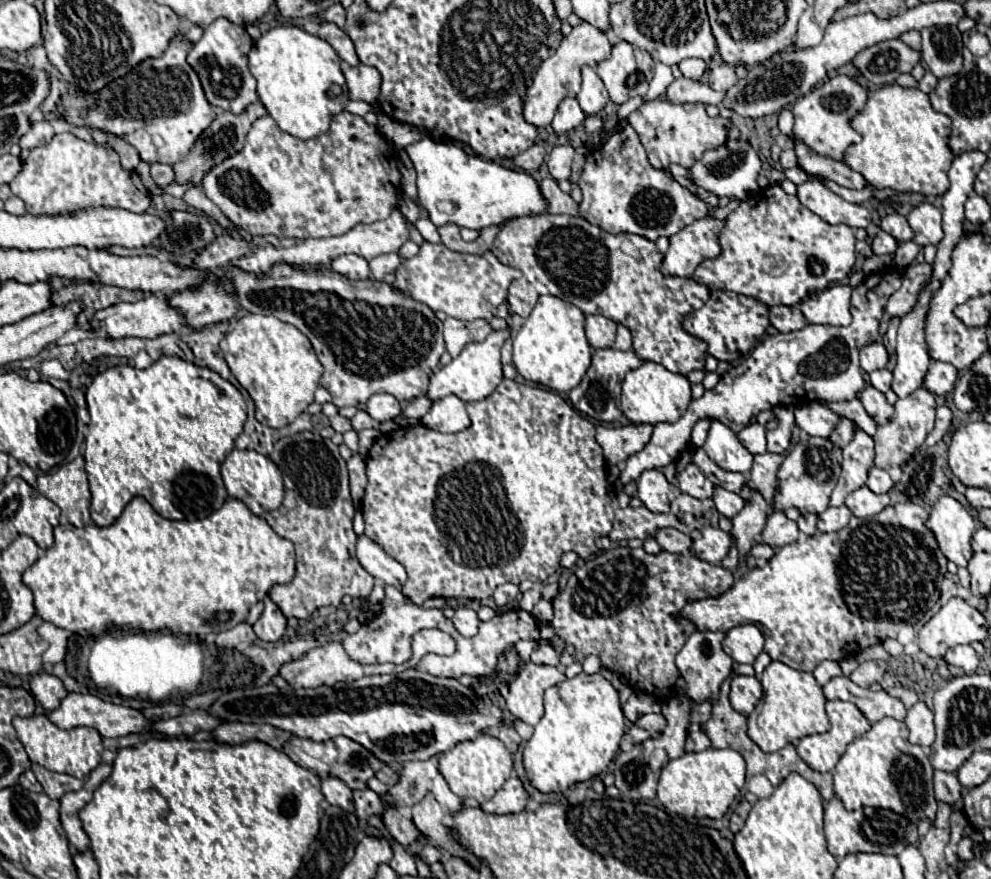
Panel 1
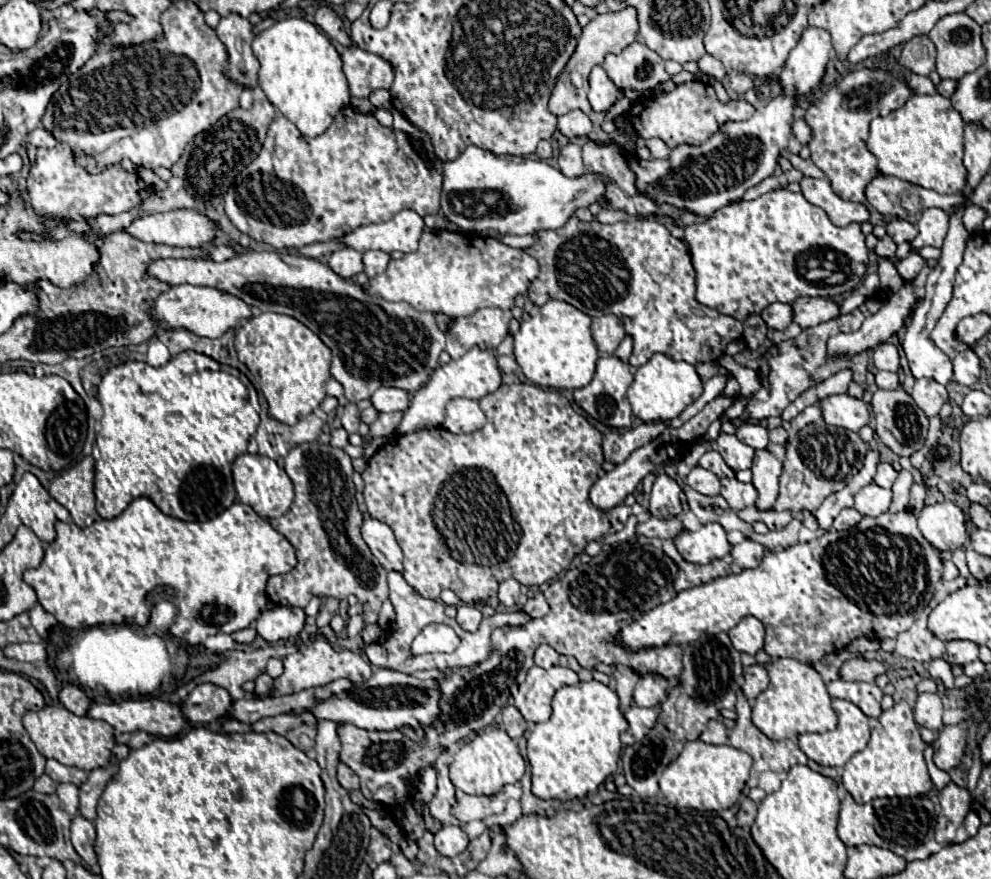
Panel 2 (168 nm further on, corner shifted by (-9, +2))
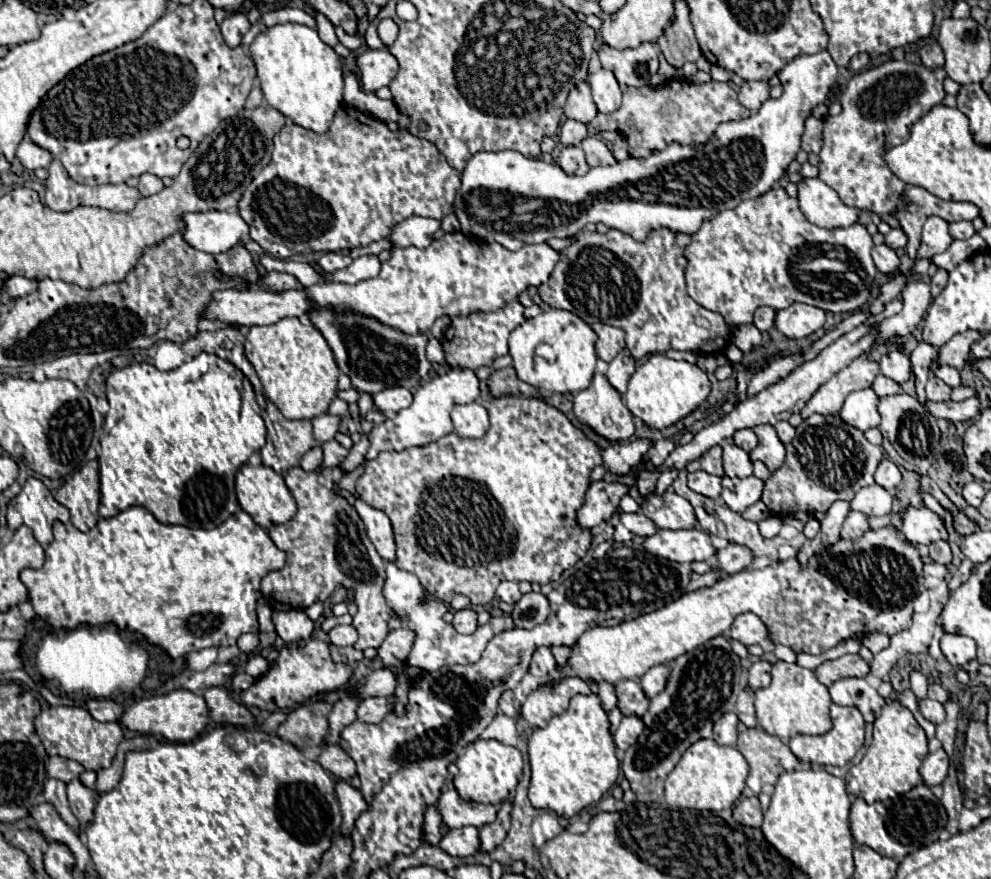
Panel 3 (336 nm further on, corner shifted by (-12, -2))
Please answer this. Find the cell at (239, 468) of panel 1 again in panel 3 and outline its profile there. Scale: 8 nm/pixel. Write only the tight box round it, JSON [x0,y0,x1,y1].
[236,464,296,528]

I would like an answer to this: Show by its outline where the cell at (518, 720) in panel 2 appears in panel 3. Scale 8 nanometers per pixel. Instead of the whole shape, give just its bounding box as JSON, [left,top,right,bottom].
[500,690,520,720]

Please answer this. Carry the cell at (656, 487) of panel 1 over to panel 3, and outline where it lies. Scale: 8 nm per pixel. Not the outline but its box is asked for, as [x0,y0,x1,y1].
[642,492,696,530]

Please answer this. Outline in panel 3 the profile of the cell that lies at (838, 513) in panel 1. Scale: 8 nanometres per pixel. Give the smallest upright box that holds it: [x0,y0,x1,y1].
[842,512,868,540]

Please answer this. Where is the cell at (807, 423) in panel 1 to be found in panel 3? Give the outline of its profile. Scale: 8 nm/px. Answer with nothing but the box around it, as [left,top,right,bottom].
[840,388,880,430]

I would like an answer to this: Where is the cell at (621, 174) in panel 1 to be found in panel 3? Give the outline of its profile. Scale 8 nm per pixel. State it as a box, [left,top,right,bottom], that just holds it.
[582,138,616,166]

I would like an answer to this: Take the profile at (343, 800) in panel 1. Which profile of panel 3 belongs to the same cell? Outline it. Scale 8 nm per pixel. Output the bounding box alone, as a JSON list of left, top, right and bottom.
[318,744,356,782]

